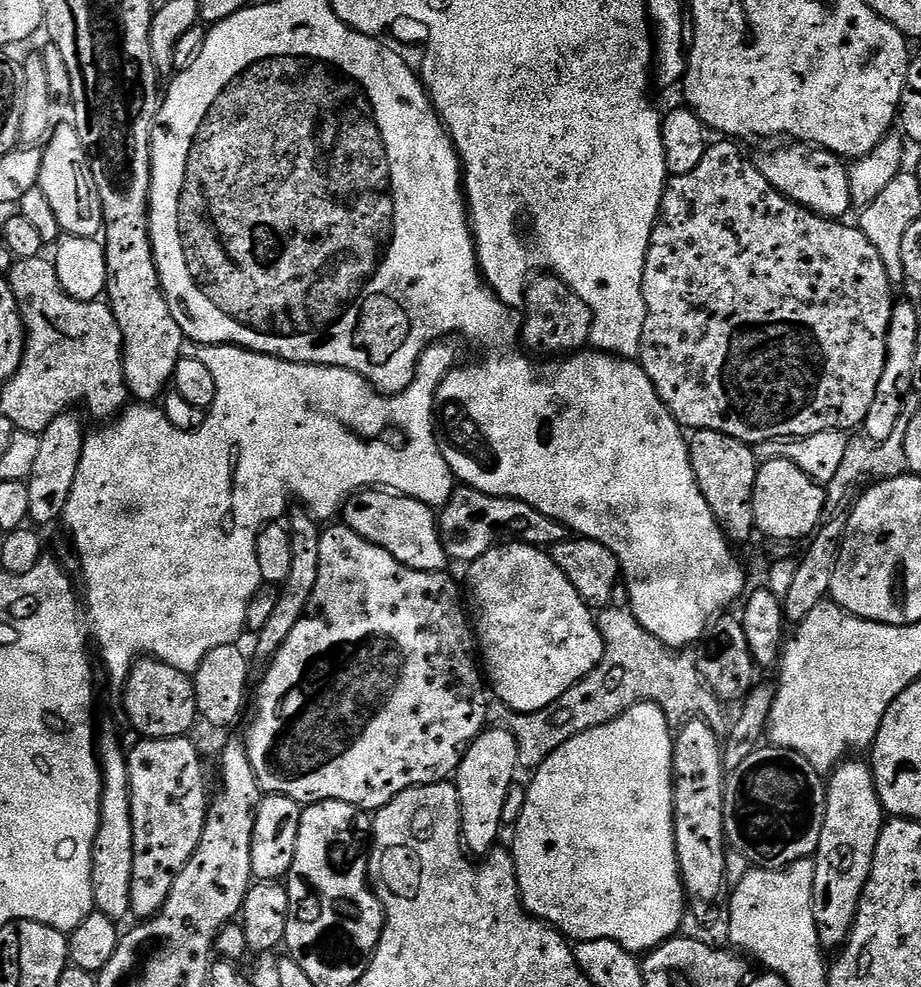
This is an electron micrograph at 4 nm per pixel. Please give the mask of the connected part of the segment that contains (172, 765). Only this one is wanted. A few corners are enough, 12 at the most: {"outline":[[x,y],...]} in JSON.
{"outline":[[188,736],[128,752],[131,915],[194,858],[210,788]]}

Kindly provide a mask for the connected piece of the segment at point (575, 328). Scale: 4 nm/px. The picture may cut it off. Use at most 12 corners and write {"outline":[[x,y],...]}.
{"outline":[[559,276],[525,287],[523,347],[540,358],[587,349],[590,306]]}

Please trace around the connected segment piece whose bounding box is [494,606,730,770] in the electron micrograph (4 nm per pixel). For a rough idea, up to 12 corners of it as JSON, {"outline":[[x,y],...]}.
{"outline":[[627,607],[603,609],[604,657],[537,712],[503,706],[520,763],[657,704],[673,721],[730,720],[695,659]]}

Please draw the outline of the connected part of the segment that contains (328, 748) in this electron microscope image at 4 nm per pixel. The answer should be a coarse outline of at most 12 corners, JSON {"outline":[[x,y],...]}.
{"outline":[[347,526],[254,692],[265,793],[375,810],[489,723],[466,600]]}

